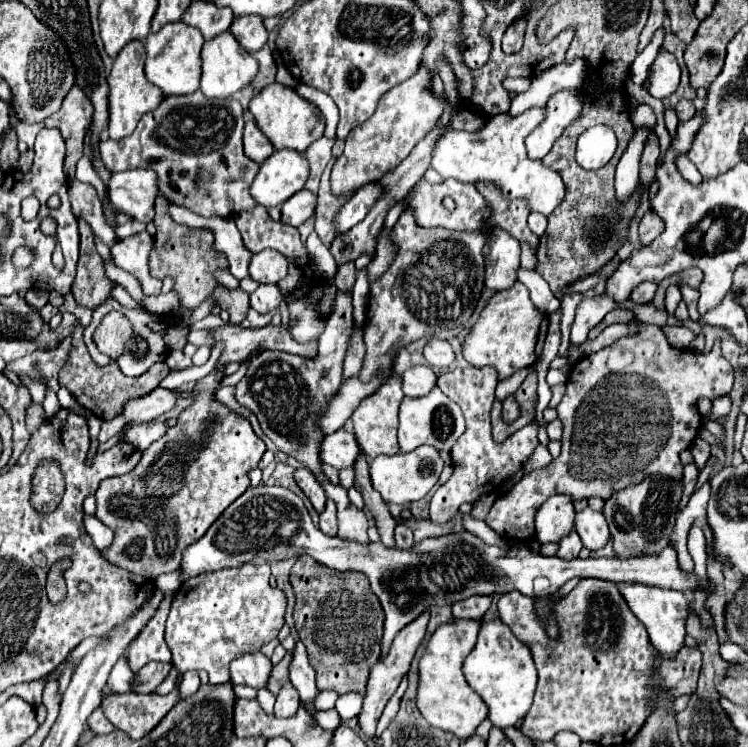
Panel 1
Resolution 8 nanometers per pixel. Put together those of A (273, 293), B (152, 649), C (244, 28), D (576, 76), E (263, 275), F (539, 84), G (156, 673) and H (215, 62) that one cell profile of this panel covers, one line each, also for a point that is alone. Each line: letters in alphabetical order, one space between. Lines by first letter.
A
B
C
D F
E
G
H

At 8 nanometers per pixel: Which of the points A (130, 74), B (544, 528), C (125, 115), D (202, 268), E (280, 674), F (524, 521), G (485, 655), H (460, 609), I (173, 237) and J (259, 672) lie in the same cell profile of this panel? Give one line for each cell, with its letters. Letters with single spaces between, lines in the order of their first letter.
A C
B
D I
E
F
G
H
J

